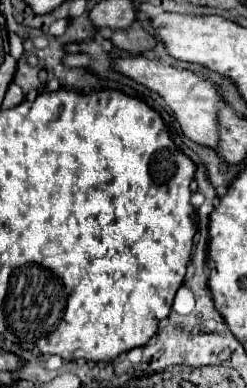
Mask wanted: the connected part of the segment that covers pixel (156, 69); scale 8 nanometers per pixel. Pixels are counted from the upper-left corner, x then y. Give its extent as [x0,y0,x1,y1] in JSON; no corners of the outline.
[111,55,223,147]

